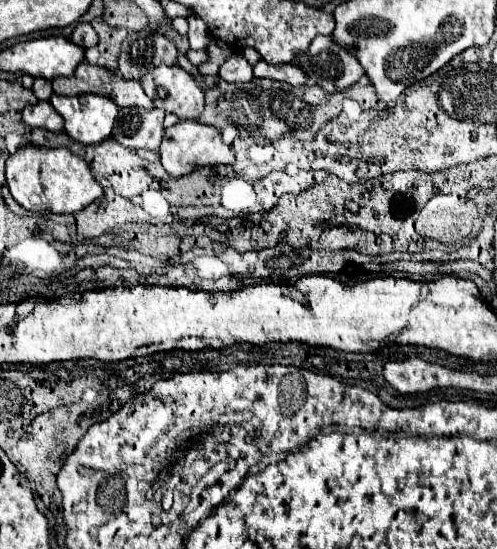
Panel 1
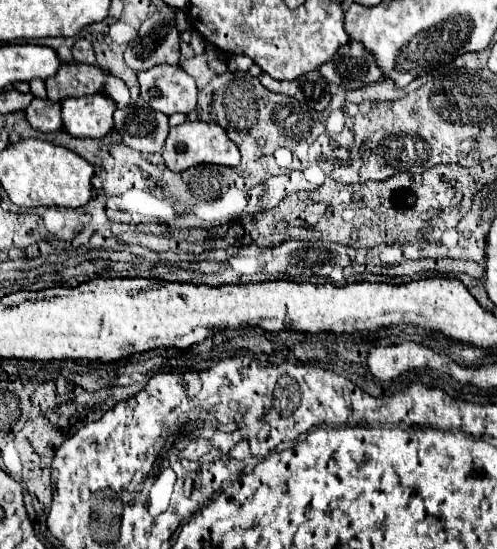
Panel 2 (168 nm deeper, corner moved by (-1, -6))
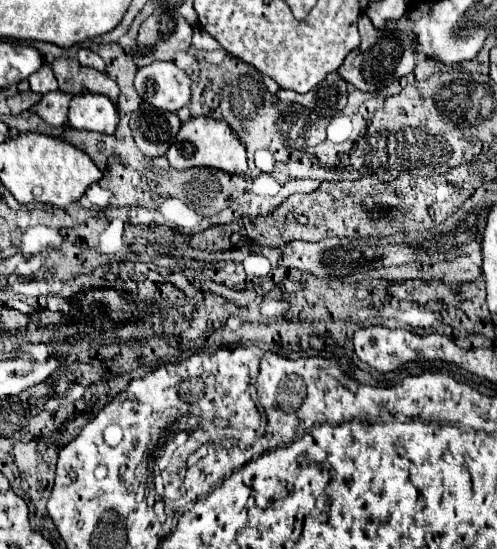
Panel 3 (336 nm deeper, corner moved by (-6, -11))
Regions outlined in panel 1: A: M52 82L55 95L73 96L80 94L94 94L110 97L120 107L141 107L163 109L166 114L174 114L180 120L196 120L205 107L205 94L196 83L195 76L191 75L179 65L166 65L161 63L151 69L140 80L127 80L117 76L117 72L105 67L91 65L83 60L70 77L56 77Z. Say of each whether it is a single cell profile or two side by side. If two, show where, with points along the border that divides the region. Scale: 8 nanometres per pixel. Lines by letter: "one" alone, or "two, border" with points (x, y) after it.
A: two, border (139, 80), (139, 85), (151, 100), (153, 106)

